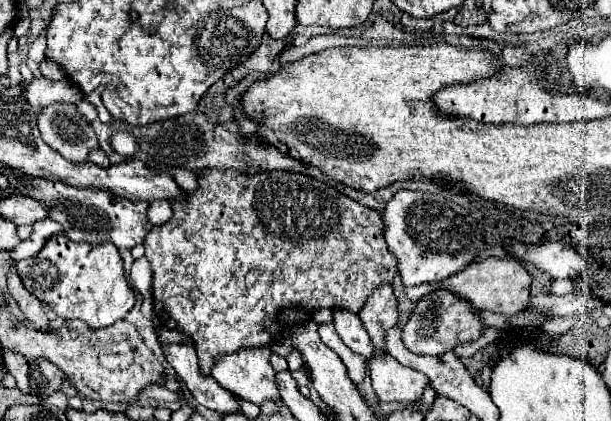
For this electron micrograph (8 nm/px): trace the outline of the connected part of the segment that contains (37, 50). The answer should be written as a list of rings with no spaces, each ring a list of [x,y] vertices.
[[[45,31],[43,35],[37,37],[37,41],[31,43],[31,49],[29,49],[29,55],[27,55],[31,61],[43,61],[45,59]]]

